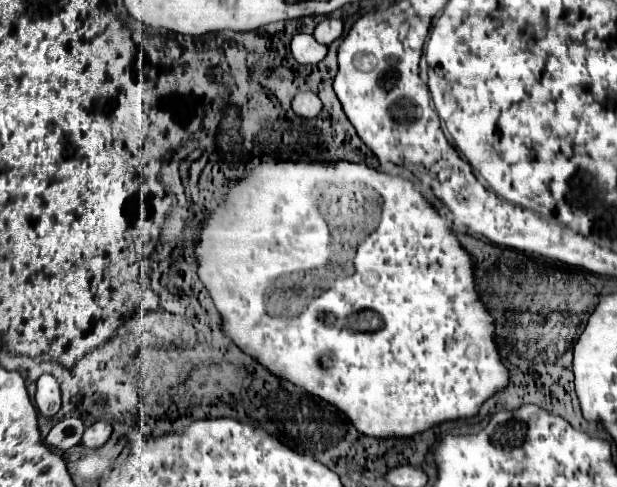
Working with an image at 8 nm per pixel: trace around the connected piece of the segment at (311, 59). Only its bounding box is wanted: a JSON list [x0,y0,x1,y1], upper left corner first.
[290,34,328,66]

